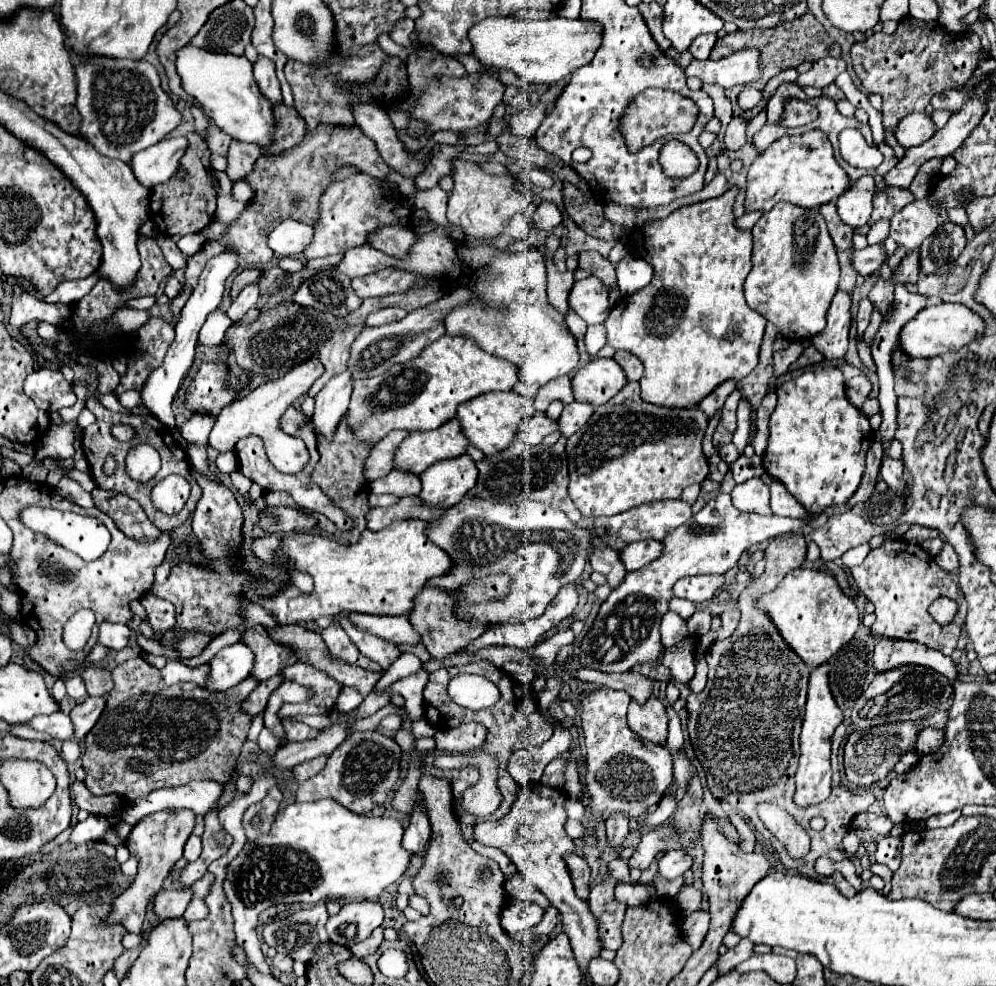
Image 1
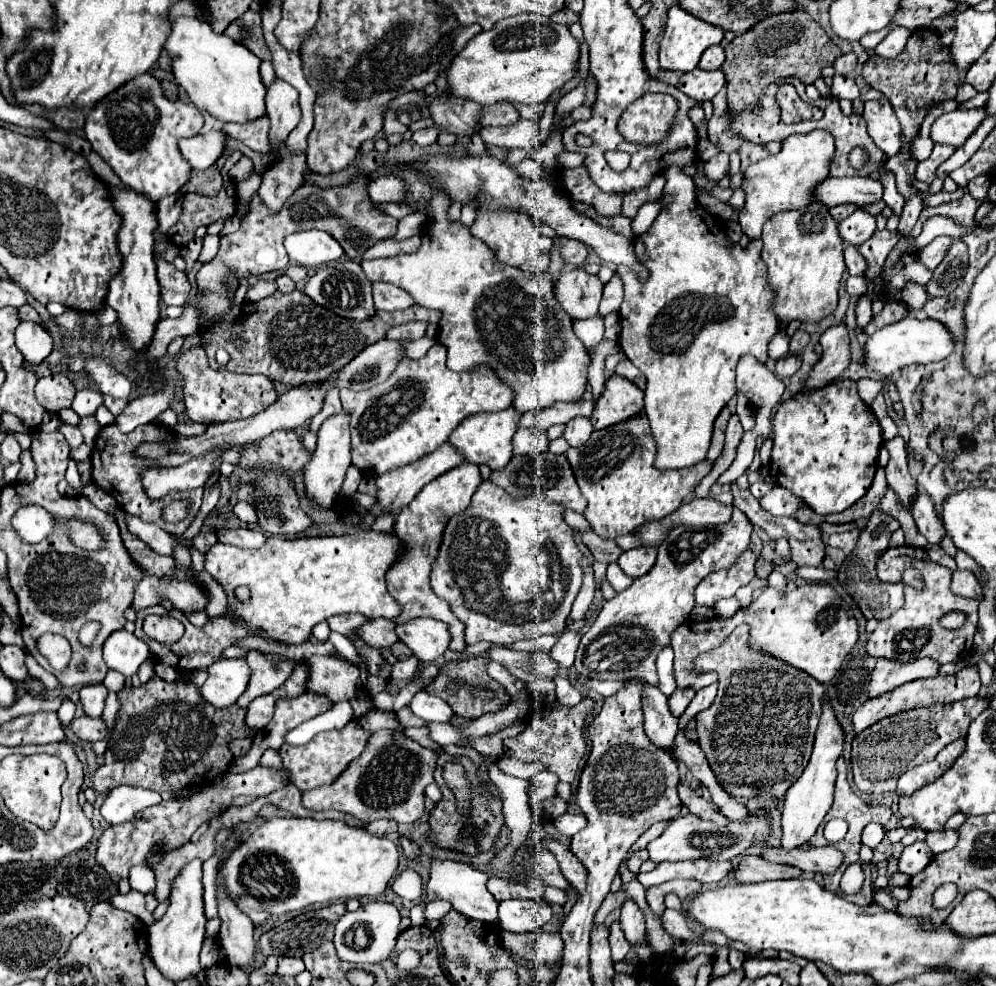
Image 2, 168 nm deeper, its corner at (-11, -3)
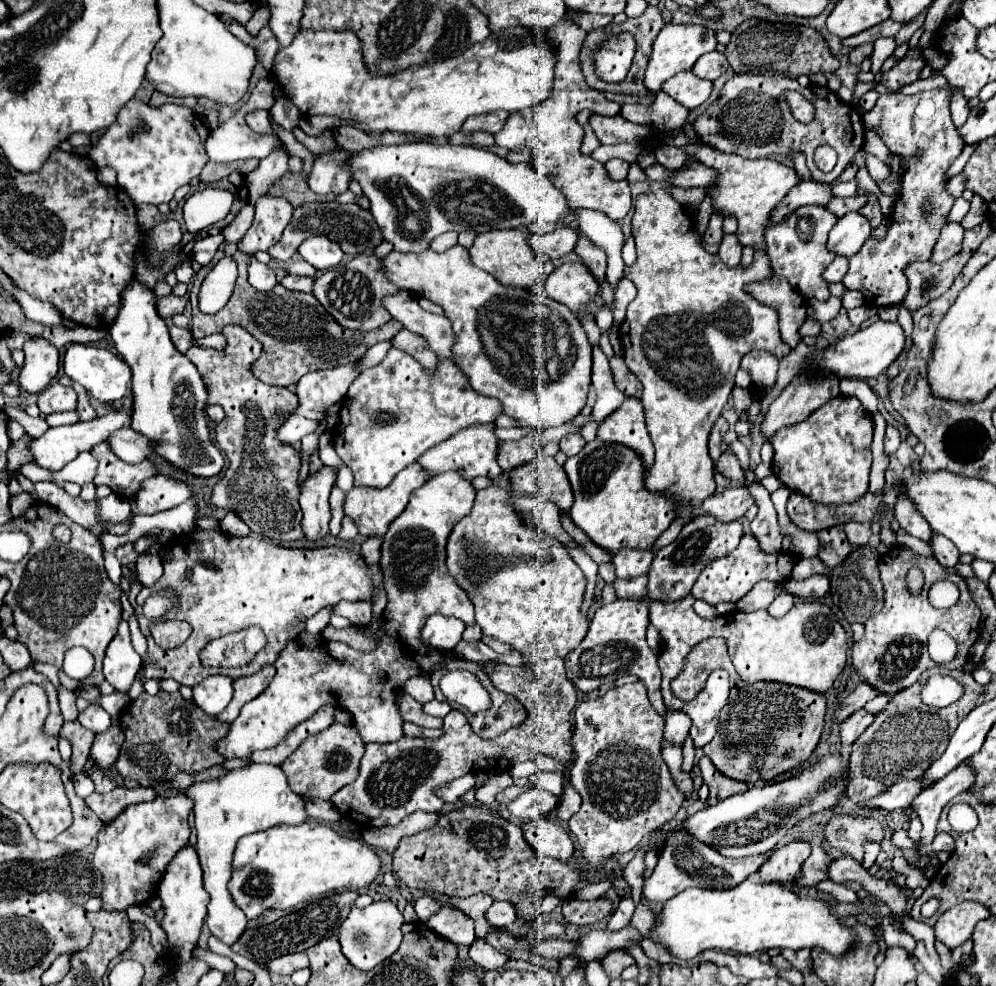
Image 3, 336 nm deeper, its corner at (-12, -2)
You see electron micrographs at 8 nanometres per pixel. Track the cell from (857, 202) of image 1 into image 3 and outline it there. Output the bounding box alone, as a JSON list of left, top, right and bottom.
[828,212,872,258]

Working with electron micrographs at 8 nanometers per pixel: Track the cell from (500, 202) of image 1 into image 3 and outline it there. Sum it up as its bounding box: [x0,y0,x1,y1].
[470,230,544,288]

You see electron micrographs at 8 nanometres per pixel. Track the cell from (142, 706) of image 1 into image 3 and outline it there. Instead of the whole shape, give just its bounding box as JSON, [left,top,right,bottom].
[116,692,228,786]

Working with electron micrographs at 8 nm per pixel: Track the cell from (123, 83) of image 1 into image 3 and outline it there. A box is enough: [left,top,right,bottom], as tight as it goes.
[90,98,208,204]

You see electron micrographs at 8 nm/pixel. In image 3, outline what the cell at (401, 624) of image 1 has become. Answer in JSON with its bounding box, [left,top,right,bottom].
[422,616,464,650]

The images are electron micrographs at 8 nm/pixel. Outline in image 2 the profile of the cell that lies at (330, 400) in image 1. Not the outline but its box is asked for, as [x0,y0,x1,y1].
[303,411,351,507]

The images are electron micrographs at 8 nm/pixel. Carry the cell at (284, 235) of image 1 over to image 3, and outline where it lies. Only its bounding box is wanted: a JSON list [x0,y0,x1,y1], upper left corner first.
[298,236,344,272]

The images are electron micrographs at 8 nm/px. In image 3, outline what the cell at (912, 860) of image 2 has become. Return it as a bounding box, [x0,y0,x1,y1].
[910,758,972,846]

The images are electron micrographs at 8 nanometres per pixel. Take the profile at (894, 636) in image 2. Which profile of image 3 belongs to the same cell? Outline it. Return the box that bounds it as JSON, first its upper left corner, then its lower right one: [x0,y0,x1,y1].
[852,548,980,694]

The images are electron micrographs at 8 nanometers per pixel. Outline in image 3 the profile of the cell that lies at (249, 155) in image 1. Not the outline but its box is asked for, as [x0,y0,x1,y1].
[246,110,272,134]

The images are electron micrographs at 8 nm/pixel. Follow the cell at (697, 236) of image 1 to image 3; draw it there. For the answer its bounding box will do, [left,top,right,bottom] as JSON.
[620,190,790,520]

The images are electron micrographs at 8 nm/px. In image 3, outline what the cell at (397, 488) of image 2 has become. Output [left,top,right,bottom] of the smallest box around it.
[344,464,428,538]

